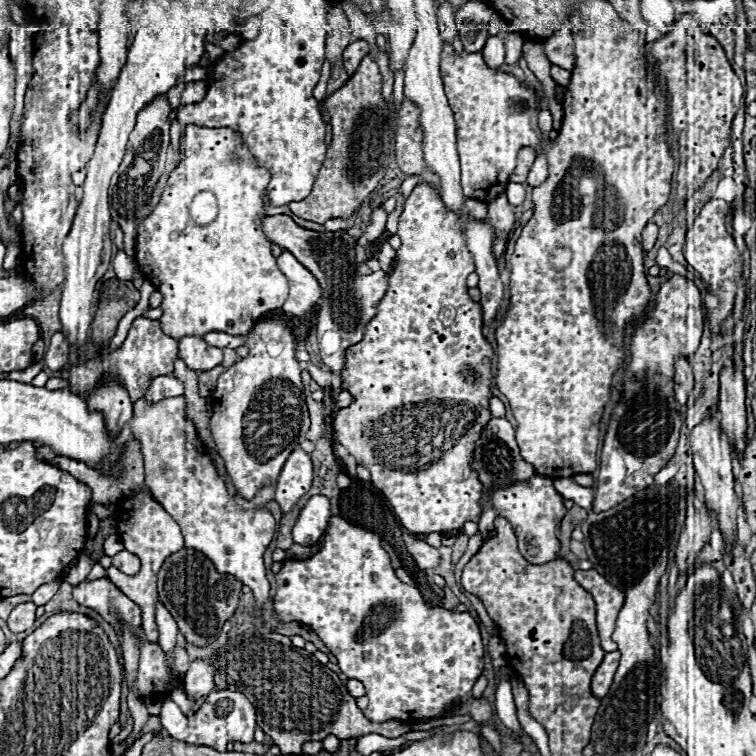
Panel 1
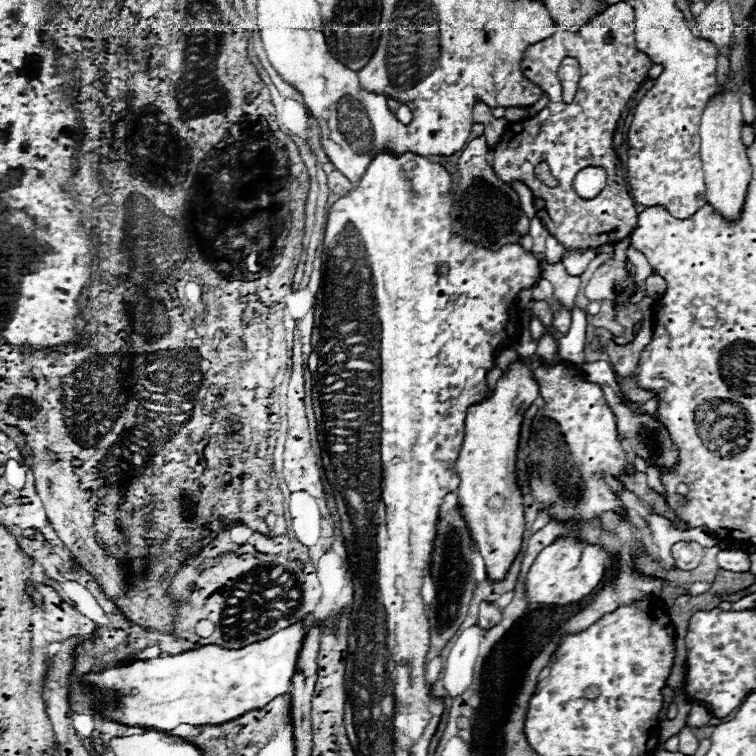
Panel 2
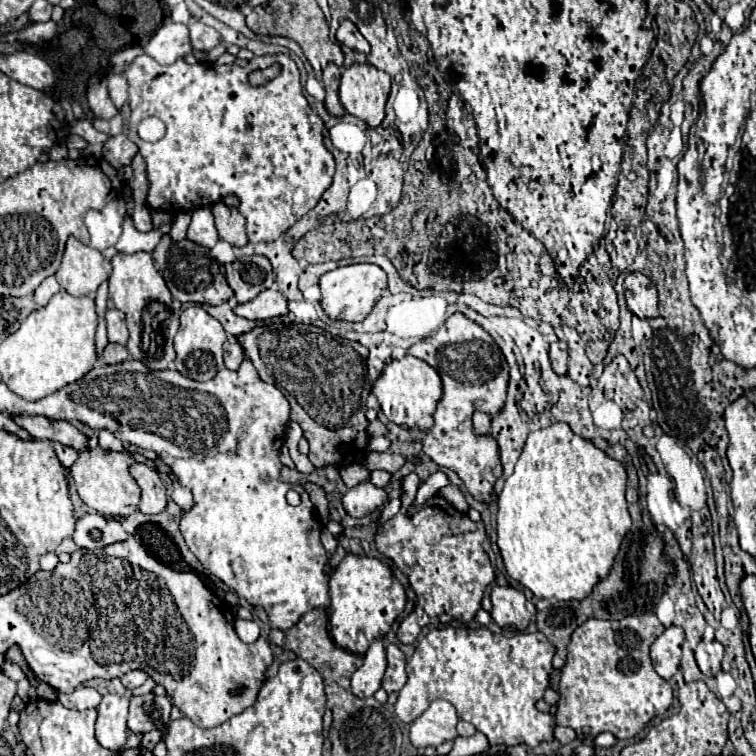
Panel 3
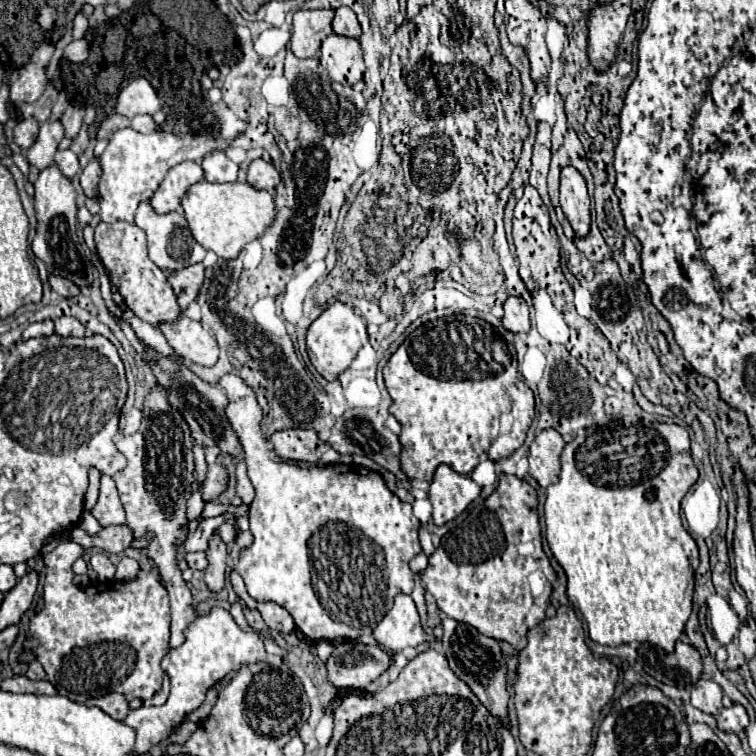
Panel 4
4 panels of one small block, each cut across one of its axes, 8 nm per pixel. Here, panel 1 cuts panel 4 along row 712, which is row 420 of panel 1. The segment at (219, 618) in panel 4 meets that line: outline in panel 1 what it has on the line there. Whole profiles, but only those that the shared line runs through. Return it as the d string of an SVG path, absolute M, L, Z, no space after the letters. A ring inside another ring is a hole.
M182 396L164 398L152 404L148 404L146 398L136 400L134 416L128 426L134 438L142 444L146 484L152 490L154 500L180 524L186 548L204 552L220 572L228 572L242 584L250 586L258 604L266 602L270 598L270 584L266 580L262 554L272 542L276 520L264 504L274 500L276 484L262 488L252 500L230 496L210 454L200 442L194 424L186 416Z

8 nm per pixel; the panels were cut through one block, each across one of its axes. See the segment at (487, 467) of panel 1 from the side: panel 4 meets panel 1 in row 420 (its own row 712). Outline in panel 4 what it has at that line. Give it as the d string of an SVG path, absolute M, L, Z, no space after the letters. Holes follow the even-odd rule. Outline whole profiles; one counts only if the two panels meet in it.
M452 618L442 620L444 628L444 638L442 638L442 652L452 668L452 672L464 680L470 690L476 694L476 698L486 706L486 710L498 718L498 722L506 728L510 728L510 716L508 716L508 700L510 694L506 690L506 660L502 656L502 648L498 640L488 638L480 634L476 628L456 622Z

